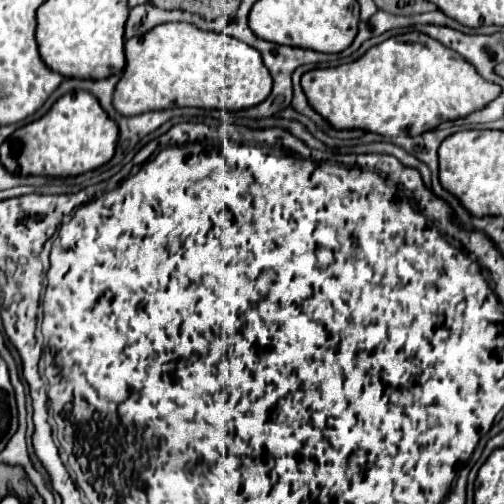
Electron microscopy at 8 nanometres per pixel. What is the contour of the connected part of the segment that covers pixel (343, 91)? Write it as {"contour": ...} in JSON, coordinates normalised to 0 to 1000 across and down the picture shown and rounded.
{"contour":[[[825,60],[738,91],[698,127],[611,139],[599,179],[615,210],[667,258],[714,254],[758,270],[849,262],[873,242],[960,214],[992,187],[992,175],[956,159],[917,111]]]}

